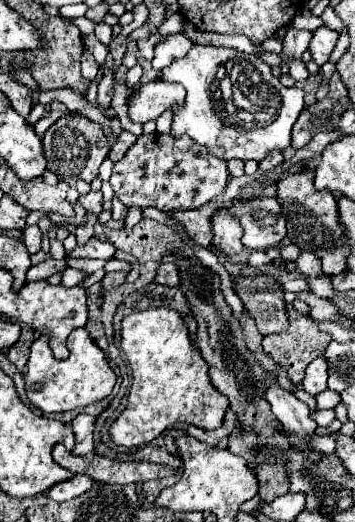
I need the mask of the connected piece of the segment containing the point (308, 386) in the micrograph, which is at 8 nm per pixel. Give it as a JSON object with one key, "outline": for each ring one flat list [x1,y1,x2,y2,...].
{"outline":[[317,357,307,367,307,373,305,373,305,379,301,385,311,395,317,395,327,389,327,361,325,361,325,357]]}

